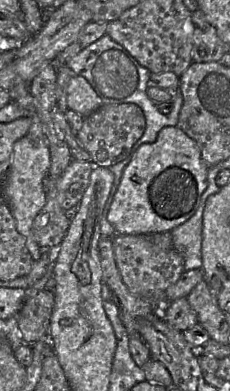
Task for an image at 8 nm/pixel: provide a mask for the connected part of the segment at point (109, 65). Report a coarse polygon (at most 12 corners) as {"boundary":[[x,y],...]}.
{"boundary":[[104,35],[68,66],[90,83],[104,105],[143,110],[141,145],[178,125],[182,92],[160,113],[147,95],[151,76],[121,44]]}

